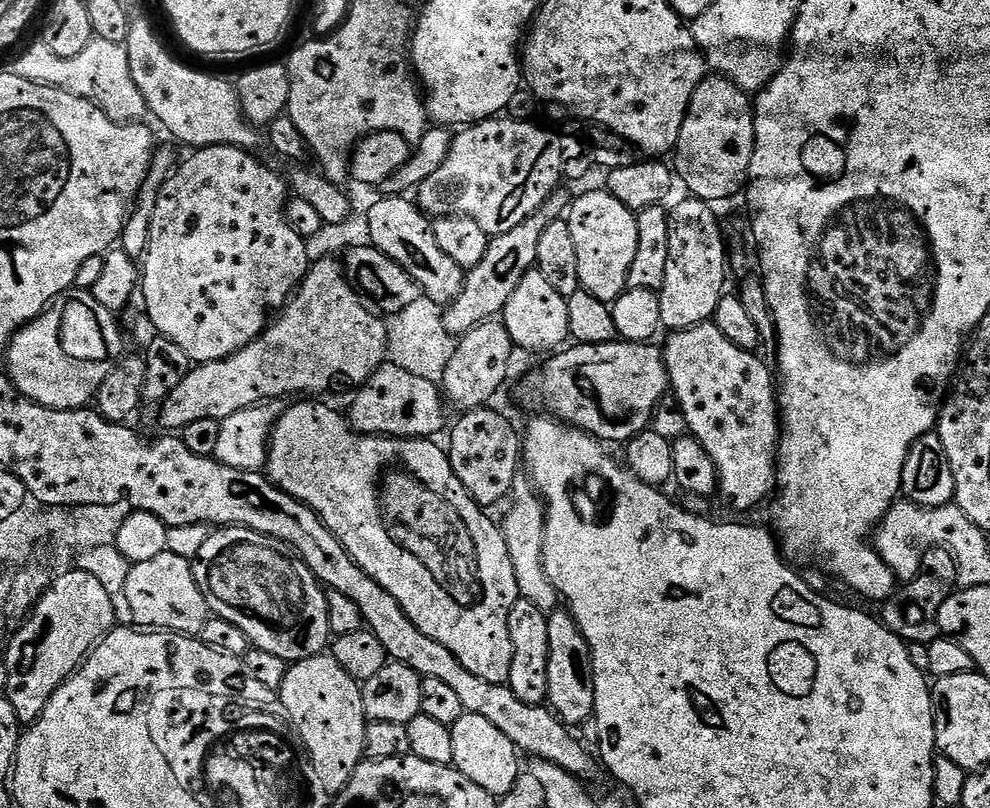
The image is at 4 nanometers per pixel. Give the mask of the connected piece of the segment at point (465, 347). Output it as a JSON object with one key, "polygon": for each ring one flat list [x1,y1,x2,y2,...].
{"polygon":[[499,319,487,320,474,326,467,334,459,337,456,353,444,370,442,391,447,403,460,408,461,413,473,412,493,403,496,391,508,380,512,368,514,345,506,326]]}

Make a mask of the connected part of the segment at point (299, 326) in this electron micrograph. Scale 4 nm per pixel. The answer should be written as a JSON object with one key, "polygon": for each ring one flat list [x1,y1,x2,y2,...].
{"polygon":[[339,259,320,260,317,264,315,261,299,288,292,293,292,299,280,309,261,336,226,358,193,367,186,378,174,386,174,390,158,408,161,422,168,427,165,429,182,430,190,426,190,422,202,422,202,418,225,420,230,418,230,414,238,414,238,410,246,410,255,404,279,401,279,396,324,392,335,380,345,380,355,386,367,384,388,356,388,324,367,307,371,308,348,281]]}

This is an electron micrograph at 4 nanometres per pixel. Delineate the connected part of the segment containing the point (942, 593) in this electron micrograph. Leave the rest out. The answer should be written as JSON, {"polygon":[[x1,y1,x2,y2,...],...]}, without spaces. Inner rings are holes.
{"polygon":[[930,548,925,551,924,562,920,573,883,601,884,616,882,623,895,636,908,644,929,645,940,635,938,626,938,610,942,610,942,602,957,591,956,559,948,553,947,548]]}

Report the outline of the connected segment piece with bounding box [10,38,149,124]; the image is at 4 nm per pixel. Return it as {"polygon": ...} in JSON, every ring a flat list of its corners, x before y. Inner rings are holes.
{"polygon":[[94,38,82,54,74,54,74,58,58,58,50,46,36,42,10,64,10,70,18,78,61,88,78,98,86,98,119,124,135,124,149,115,146,98,142,98,142,90,138,90,138,82,134,82,134,74,130,72,127,47,122,44]]}

